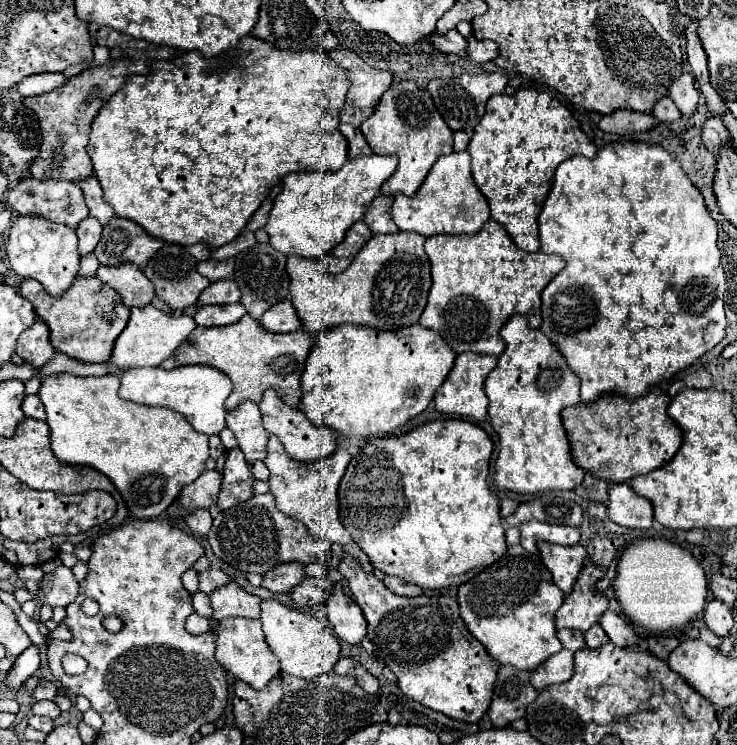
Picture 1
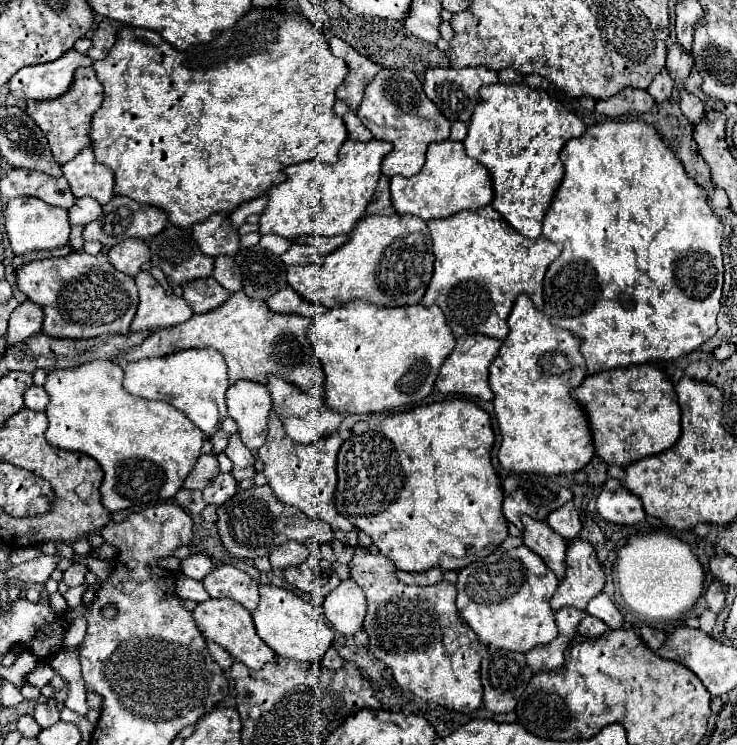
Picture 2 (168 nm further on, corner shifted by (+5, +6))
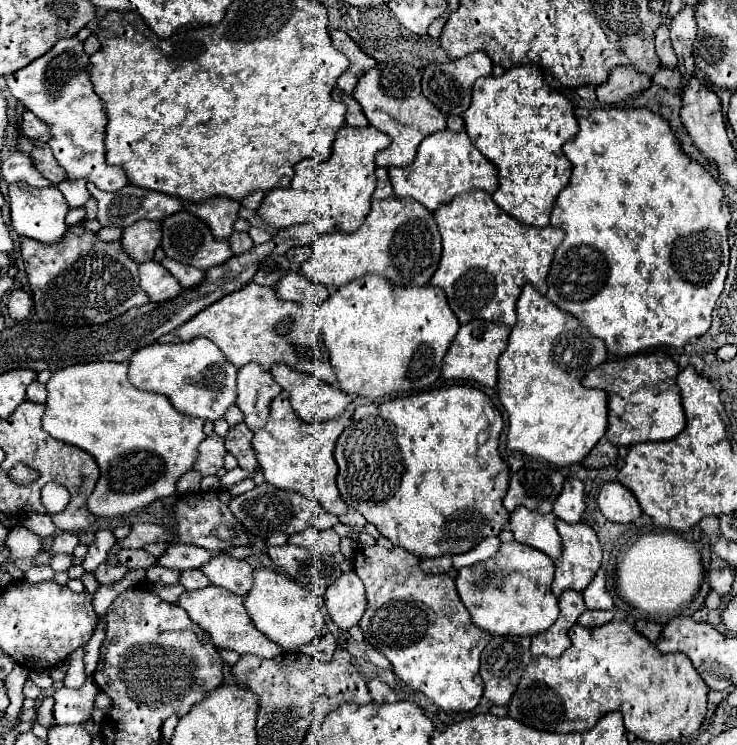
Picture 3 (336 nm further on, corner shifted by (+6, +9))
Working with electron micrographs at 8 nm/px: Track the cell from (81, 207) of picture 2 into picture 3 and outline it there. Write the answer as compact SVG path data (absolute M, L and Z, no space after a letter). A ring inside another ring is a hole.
M63 180L57 188L61 190L61 194L65 196L71 208L83 208L91 198L91 192L87 190L85 180Z

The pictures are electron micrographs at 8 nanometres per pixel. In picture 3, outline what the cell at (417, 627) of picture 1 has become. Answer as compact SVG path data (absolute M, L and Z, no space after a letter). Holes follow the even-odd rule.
M379 546L359 548L359 550L357 550L357 554L355 554L355 572L357 572L357 576L363 580L365 590L367 590L367 610L365 610L365 614L363 614L361 622L359 622L359 626L361 626L363 634L365 634L365 640L367 640L371 646L375 646L385 658L389 658L389 662L391 662L391 666L393 666L393 672L395 672L405 684L409 684L409 686L415 688L417 692L423 692L427 698L431 698L431 700L433 700L439 708L443 708L445 712L469 712L469 710L473 710L473 708L479 704L481 696L483 696L483 680L481 680L481 676L479 676L479 656L481 656L483 648L489 644L491 634L485 632L485 630L481 630L481 628L477 628L477 626L473 626L471 616L469 616L469 612L465 610L465 606L461 604L459 594L457 594L457 590L455 590L455 580L453 580L449 574L425 574L425 572L421 572L421 570L419 570L419 560L417 560L413 554L409 554L407 550L401 550L401 548L391 548L391 550L387 550L387 548L379 548Z

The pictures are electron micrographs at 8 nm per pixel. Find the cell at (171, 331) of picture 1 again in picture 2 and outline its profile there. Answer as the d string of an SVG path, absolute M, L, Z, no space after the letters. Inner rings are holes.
M138 271L136 285L140 291L140 303L138 313L130 325L132 331L172 327L192 315L186 299L174 293L168 295L166 289L150 275L150 271Z

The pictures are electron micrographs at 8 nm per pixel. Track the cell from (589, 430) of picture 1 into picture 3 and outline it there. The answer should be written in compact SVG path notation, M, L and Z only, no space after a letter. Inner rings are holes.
M647 352L629 358L605 360L581 380L585 388L597 388L607 392L607 438L611 444L633 446L639 442L671 440L685 428L681 396L675 384L677 372L677 364L667 354Z

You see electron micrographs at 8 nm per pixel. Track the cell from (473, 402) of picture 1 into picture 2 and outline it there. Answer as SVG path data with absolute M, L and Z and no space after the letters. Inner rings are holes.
M462 335L462 337L458 337L454 351L440 367L440 373L436 379L436 389L440 393L454 393L454 395L490 401L492 389L488 387L488 367L494 361L500 345L502 345L500 339L492 339L486 335Z

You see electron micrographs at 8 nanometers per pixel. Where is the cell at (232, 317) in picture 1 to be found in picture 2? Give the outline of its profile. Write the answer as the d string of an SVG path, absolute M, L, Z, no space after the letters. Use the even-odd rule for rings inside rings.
M214 277L188 281L186 287L182 285L182 291L182 297L190 303L194 313L206 313L210 309L216 309L222 305L222 301L226 301L226 297L230 297L230 293L222 289L222 285L214 281Z

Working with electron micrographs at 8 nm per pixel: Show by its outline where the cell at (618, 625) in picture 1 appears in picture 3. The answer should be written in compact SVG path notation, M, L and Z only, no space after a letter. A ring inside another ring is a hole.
M599 570L597 576L593 578L593 582L585 588L583 598L585 598L585 606L589 610L613 610L613 598L607 590L603 570Z

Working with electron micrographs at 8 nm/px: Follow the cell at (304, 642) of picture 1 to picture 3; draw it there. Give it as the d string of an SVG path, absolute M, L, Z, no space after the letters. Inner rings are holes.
M269 568L255 570L255 584L251 588L251 594L247 594L245 598L245 608L255 628L263 632L269 640L279 644L283 652L299 652L303 646L311 644L327 630L323 597L309 594L287 576L277 574Z

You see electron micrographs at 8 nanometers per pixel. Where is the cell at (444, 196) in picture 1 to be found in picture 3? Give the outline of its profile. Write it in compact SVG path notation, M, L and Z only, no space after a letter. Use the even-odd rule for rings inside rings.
M435 132L421 142L417 158L411 166L387 168L387 172L397 198L413 198L419 204L429 206L431 212L455 200L463 192L483 190L487 194L493 194L499 186L497 168L471 144L467 132Z

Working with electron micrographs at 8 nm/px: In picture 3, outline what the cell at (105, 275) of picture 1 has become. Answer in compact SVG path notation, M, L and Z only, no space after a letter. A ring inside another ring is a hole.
M135 222L121 234L121 248L123 252L135 262L153 260L153 252L157 250L161 240L161 224L159 222Z

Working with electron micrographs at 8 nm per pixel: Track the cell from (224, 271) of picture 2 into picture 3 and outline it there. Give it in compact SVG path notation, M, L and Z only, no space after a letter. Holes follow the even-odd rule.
M233 232L229 238L229 248L233 250L233 254L245 254L253 248L253 240L249 238L247 232Z

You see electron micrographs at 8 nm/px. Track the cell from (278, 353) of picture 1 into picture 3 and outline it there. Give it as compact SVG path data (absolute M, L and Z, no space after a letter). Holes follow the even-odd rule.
M255 282L245 284L241 290L223 296L205 310L197 312L189 322L177 326L169 334L161 336L159 342L187 342L199 336L213 340L227 360L241 368L249 362L257 362L263 370L271 370L275 362L287 364L291 370L309 372L323 382L335 386L335 374L329 366L329 354L323 342L315 344L315 336L309 334L309 308L295 302L285 302L275 296L273 288L257 286ZM309 338L311 338L311 360L309 360Z

